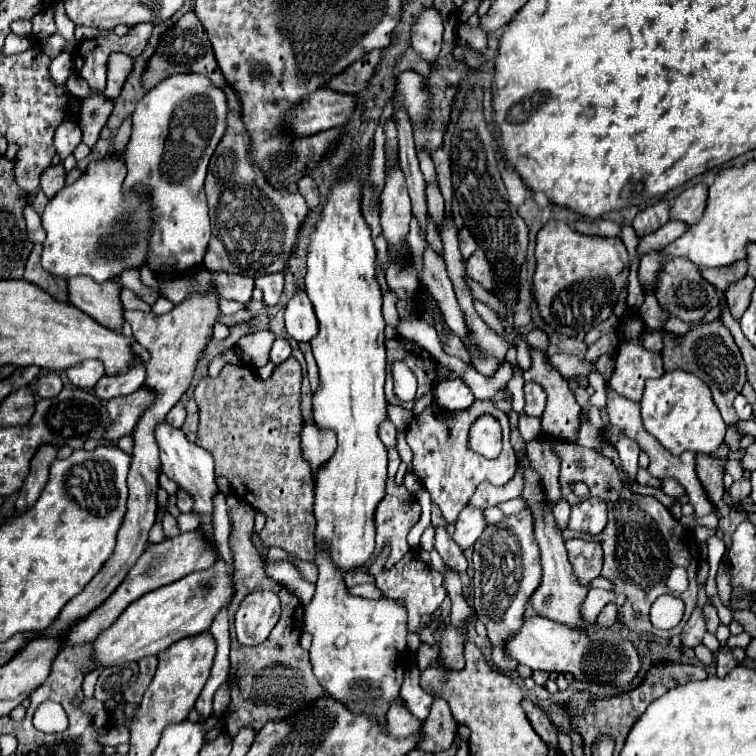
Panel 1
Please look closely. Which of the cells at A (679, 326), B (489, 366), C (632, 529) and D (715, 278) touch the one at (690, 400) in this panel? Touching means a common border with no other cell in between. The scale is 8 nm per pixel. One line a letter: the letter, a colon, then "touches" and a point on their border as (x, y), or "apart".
A: apart
B: apart
C: apart
D: apart

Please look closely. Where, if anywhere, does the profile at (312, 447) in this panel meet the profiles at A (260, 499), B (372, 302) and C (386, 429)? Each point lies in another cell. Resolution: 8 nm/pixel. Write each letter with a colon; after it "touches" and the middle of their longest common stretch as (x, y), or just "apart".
A: touches (302, 451)
B: touches (336, 442)
C: apart

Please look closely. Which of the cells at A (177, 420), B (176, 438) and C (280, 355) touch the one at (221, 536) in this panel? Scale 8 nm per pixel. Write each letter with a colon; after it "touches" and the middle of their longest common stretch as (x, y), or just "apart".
A: apart
B: touches (212, 513)
C: apart

